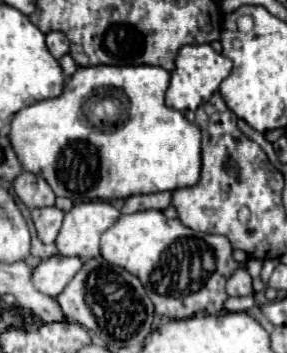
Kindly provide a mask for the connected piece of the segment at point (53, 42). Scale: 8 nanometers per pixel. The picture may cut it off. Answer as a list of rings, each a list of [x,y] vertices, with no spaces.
[[[49,32],[47,34],[47,48],[55,58],[61,58],[69,52],[69,40],[63,36],[63,32]]]

